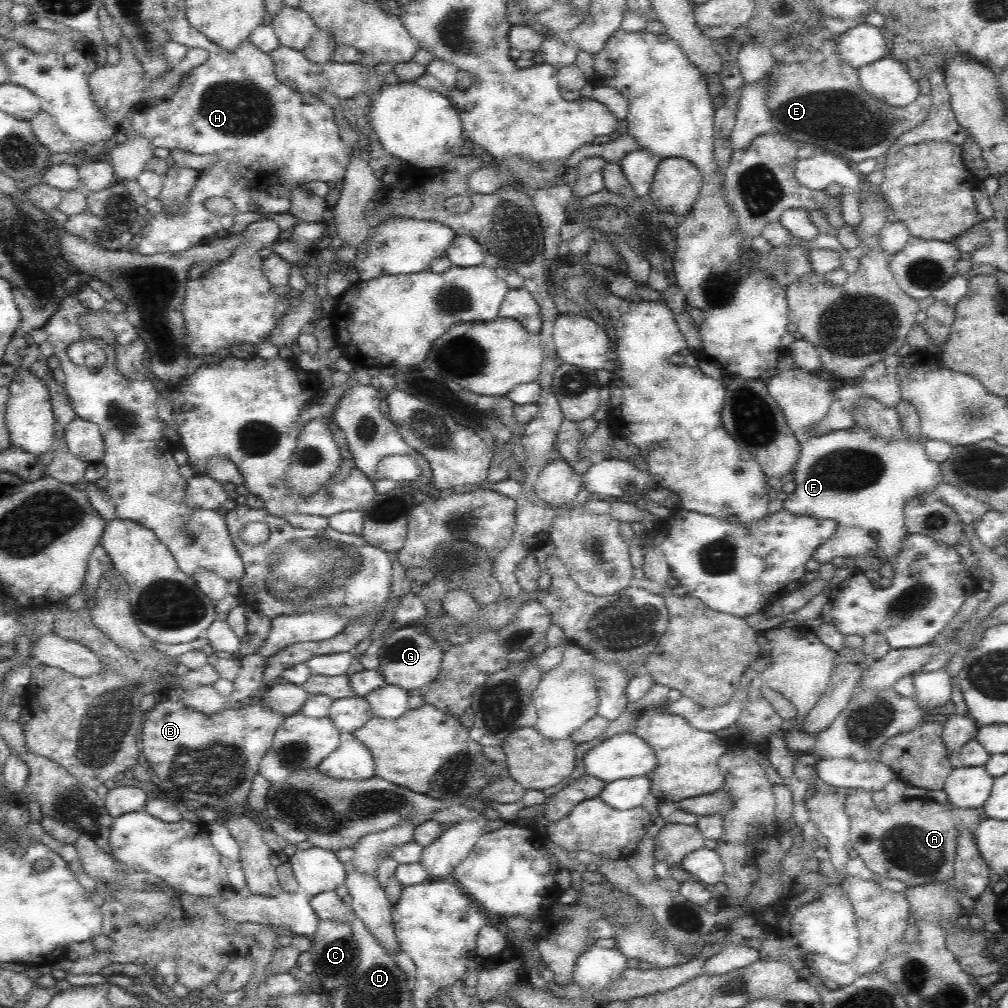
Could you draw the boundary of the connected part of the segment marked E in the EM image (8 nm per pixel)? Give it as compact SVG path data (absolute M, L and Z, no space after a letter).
M827 29L824 34L824 44L814 58L796 64L778 61L766 76L773 129L794 140L822 146L826 152L846 158L851 165L867 158L882 161L885 152L902 134L927 118L931 95L919 94L902 108L876 99L860 87L858 69L841 62L837 56L837 36L832 36Z

